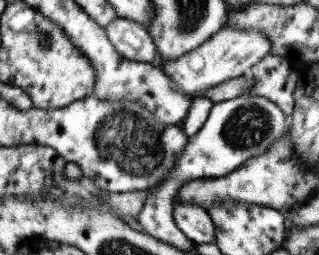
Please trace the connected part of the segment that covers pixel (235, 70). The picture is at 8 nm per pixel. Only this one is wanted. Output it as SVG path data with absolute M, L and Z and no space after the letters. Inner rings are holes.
M224 25L195 50L174 60L165 60L164 66L160 69L178 91L186 93L193 99L198 98L198 93L202 93L204 89L212 89L220 83L248 75L251 67L270 53L270 48L272 48L272 41L262 31Z

